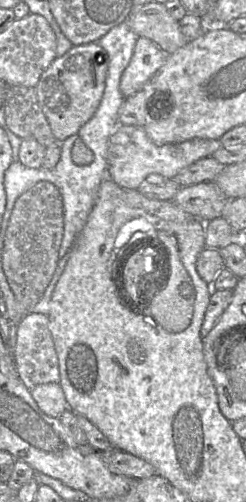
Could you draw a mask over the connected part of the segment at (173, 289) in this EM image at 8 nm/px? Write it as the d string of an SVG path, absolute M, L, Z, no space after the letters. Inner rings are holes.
M160 231L155 235L153 243L155 243L153 248L156 247L158 248L158 250L162 250L168 257L167 266L169 267L169 277L166 278L167 279L166 281L162 282L161 276L160 282L159 283L157 282L156 289L151 294L150 299L147 298L148 307L146 308L147 309L146 313L150 314L151 318L167 332L181 333L189 327L193 318L195 302L194 285L188 272L186 271L185 267L181 262L176 236L172 233Z

